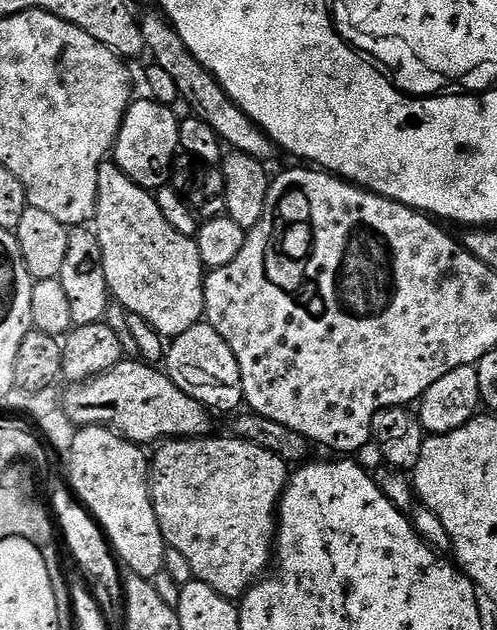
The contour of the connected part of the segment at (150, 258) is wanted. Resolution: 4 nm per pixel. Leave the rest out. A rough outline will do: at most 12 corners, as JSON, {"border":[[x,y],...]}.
{"border":[[113,160],[92,228],[111,298],[164,339],[203,320],[208,270]]}

